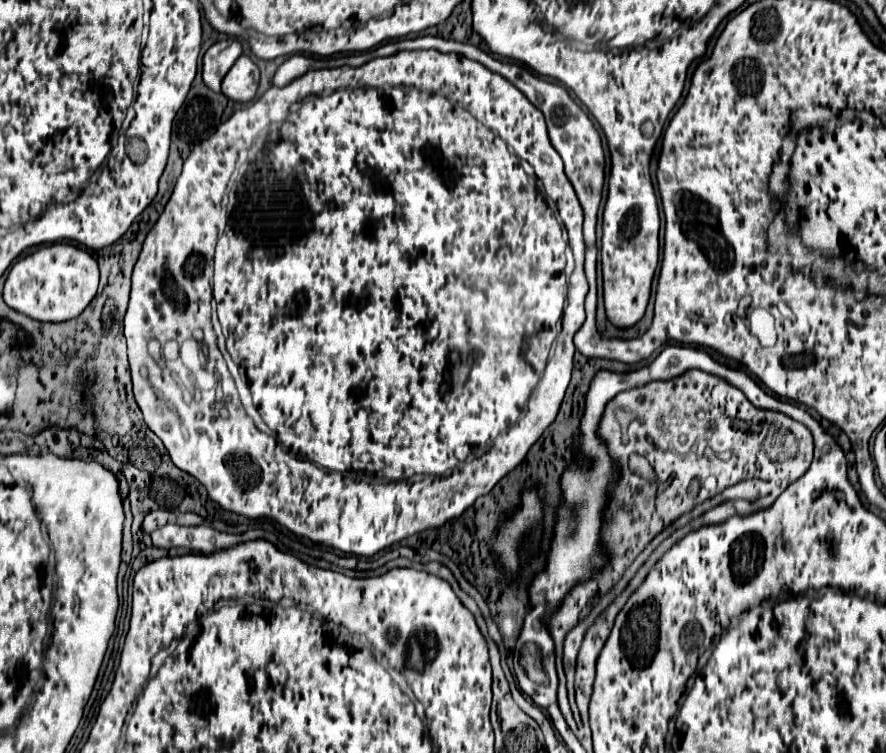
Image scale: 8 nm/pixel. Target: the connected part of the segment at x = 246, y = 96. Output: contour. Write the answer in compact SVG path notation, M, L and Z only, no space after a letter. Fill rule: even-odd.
M241 56L221 82L221 92L235 102L251 102L259 84L259 70L251 58Z

